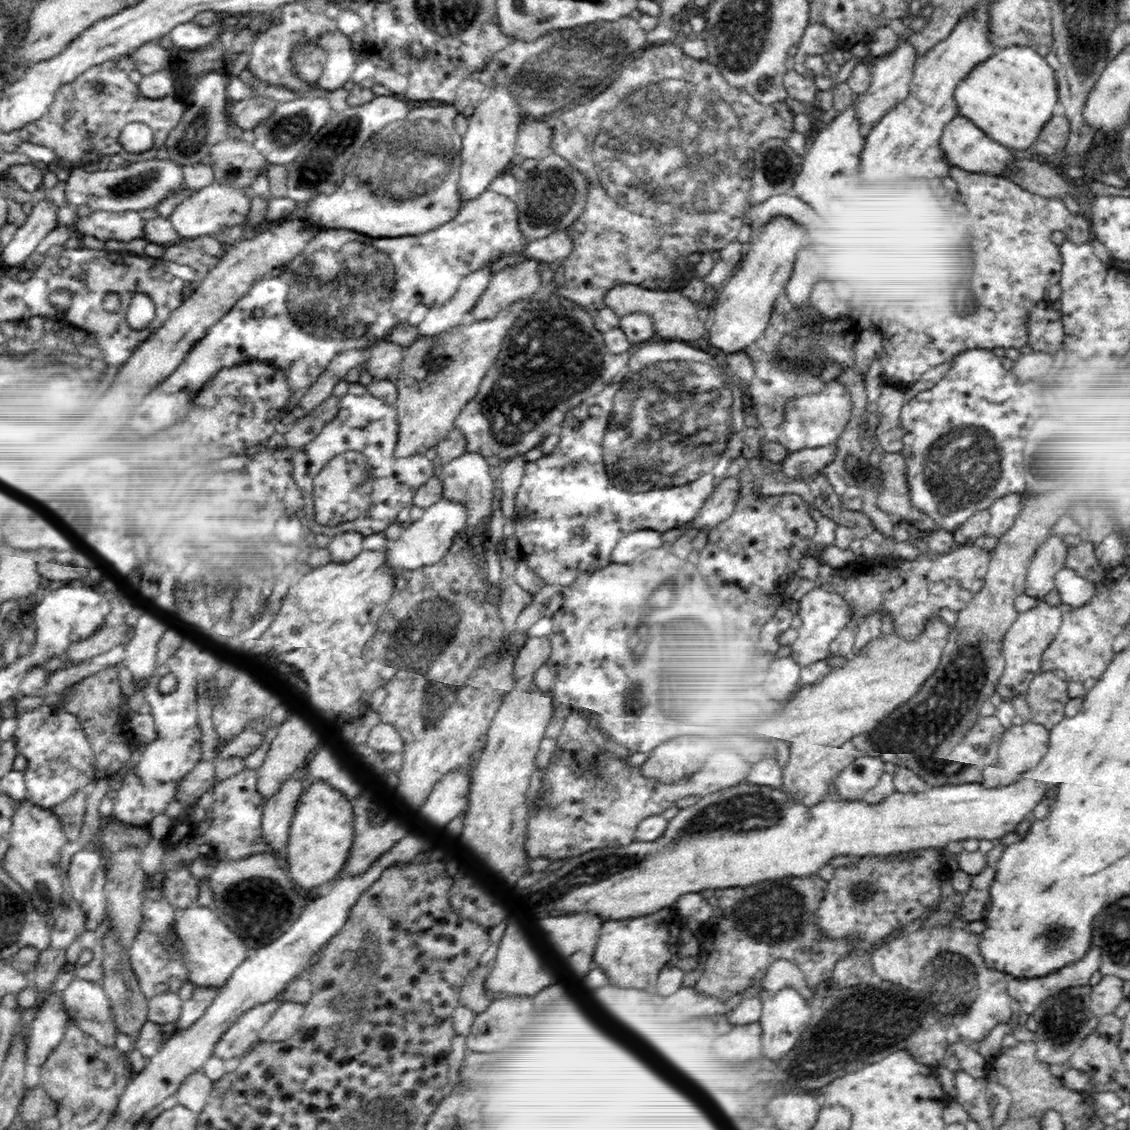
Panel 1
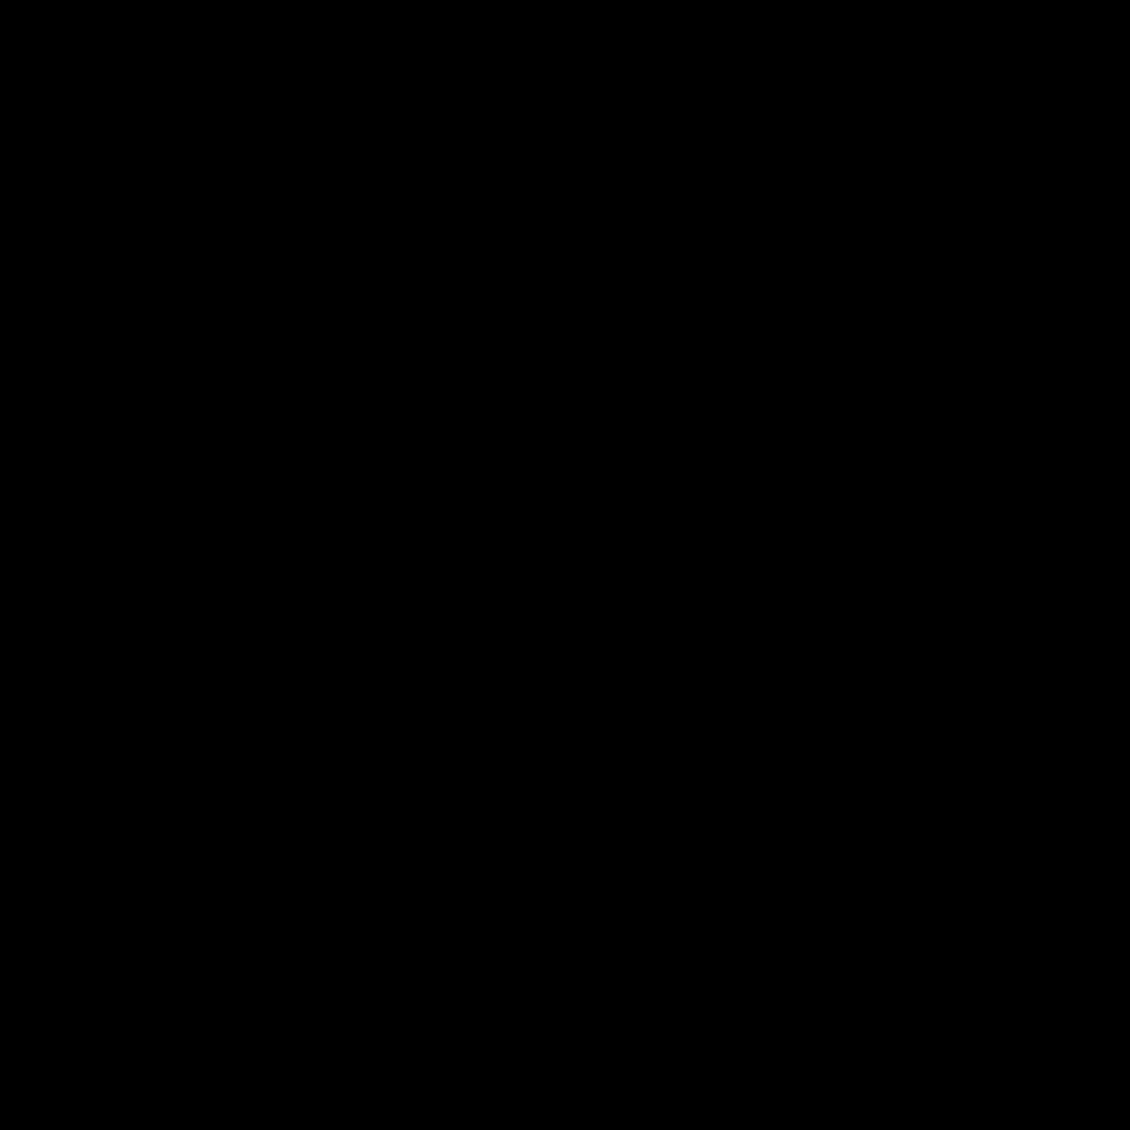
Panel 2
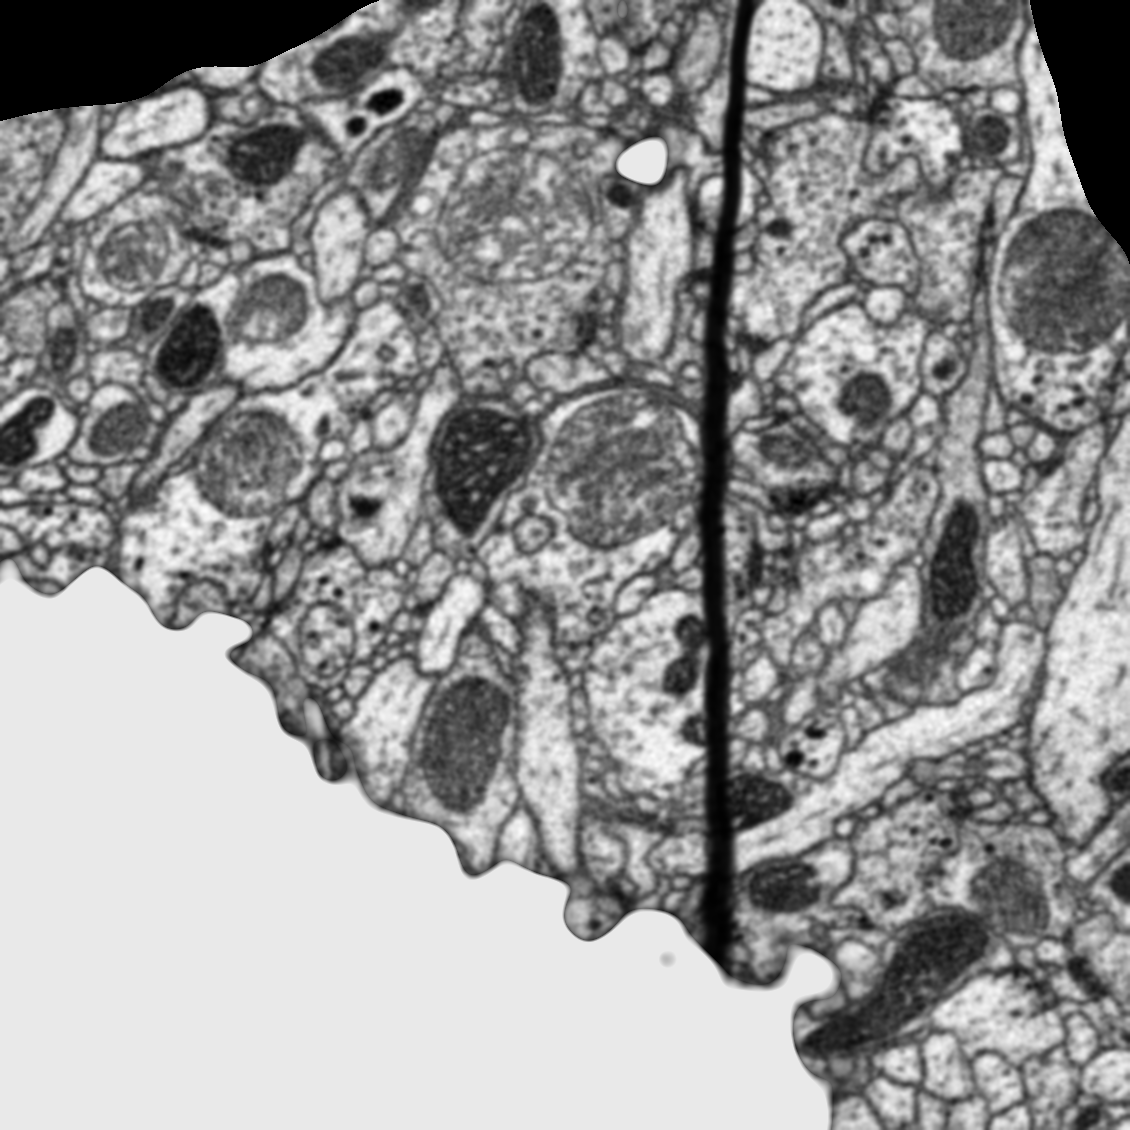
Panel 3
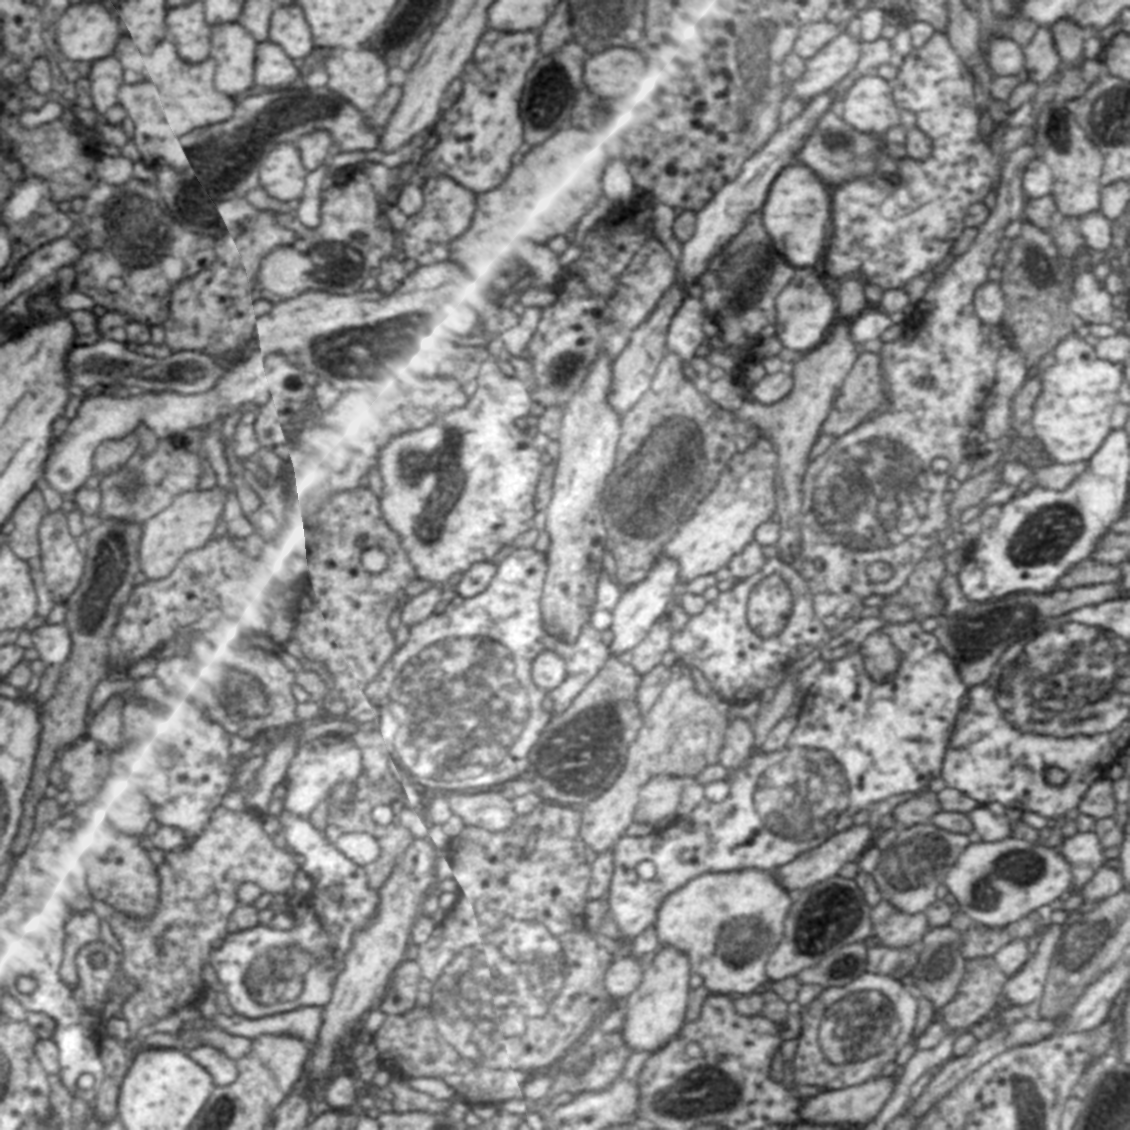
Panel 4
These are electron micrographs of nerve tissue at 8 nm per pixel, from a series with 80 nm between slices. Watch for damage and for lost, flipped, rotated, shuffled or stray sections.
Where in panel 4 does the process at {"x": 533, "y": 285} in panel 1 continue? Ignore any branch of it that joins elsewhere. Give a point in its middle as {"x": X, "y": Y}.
{"x": 660, "y": 798}

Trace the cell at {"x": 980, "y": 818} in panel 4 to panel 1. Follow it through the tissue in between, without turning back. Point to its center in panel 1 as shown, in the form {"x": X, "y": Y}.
{"x": 128, "y": 226}

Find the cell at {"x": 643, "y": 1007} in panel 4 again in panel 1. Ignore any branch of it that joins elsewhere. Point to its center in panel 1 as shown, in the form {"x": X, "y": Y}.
{"x": 490, "y": 140}

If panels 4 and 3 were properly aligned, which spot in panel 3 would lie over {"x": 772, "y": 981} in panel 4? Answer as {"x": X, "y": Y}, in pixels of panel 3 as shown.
{"x": 232, "y": 274}

